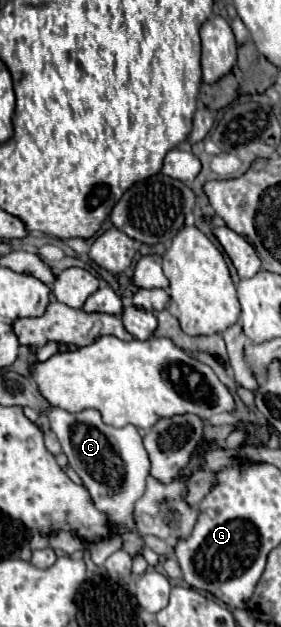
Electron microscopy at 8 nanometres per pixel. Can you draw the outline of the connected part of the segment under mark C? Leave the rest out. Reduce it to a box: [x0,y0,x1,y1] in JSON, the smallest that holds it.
[50,408,150,530]

